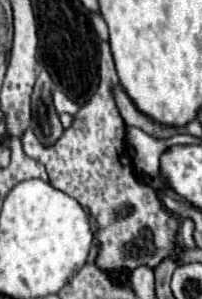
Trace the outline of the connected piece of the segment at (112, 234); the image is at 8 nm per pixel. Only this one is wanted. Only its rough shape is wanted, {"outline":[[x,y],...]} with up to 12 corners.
{"outline":[[106,41],[102,81],[46,149],[50,185],[88,213],[96,267],[180,261],[182,217],[136,179]]}

